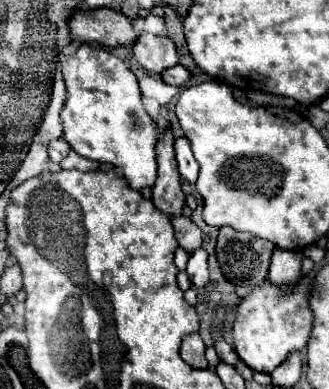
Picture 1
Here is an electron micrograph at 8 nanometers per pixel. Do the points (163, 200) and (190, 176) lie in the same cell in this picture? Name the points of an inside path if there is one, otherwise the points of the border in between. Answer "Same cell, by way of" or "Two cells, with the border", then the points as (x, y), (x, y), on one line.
Two cells, with the border (175, 139), (175, 157), (178, 165), (178, 172), (181, 174), (181, 179), (183, 181)

